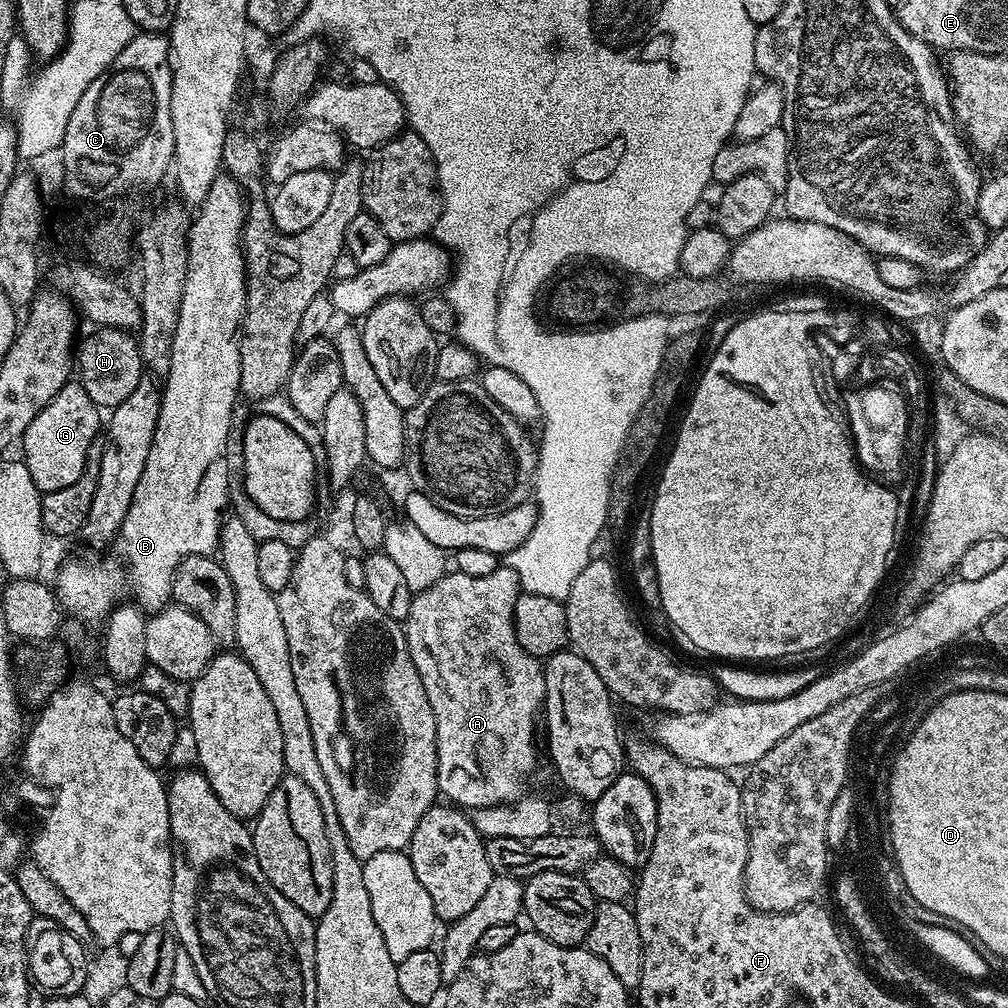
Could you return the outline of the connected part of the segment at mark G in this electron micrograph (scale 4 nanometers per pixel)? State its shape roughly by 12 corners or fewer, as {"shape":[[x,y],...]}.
{"shape":[[69,382],[30,422],[22,461],[40,493],[84,473],[102,412]]}

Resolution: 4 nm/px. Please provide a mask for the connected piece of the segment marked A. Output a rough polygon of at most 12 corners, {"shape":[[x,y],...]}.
{"shape":[[449,571],[402,621],[436,786],[511,805],[536,768],[544,670],[518,574]]}

